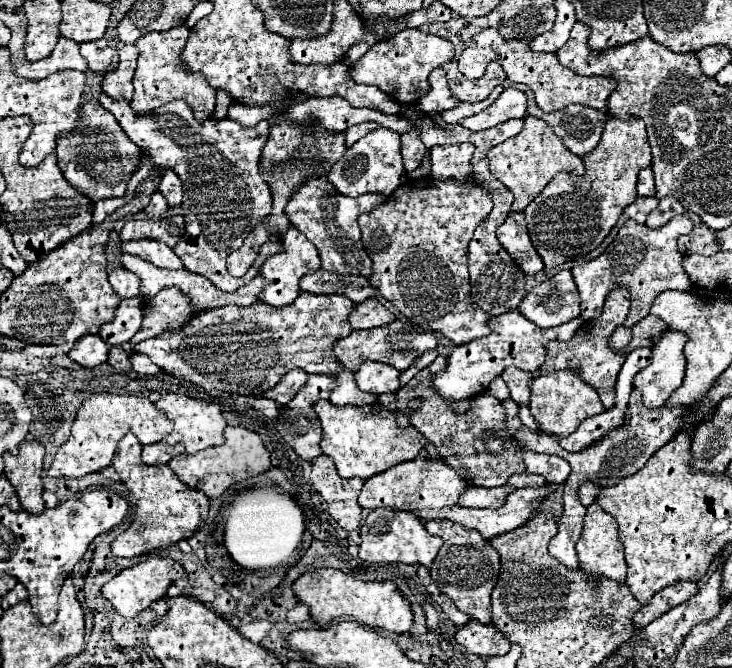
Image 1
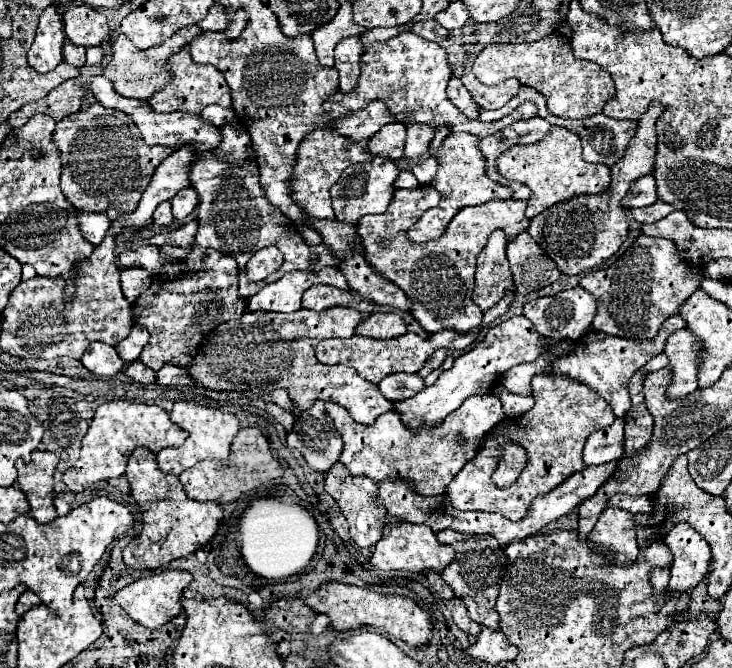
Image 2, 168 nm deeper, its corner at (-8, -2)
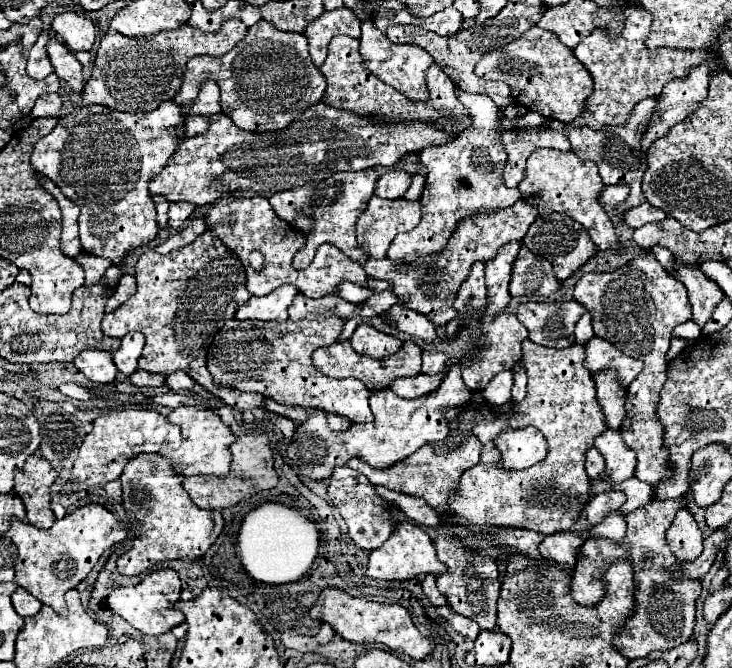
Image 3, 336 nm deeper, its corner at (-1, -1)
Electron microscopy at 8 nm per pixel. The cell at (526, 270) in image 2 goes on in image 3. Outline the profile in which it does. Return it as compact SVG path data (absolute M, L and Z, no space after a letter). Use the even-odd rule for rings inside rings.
M521 245L521 251L513 263L509 289L513 297L551 295L559 289L559 281L553 275L553 267L549 261L533 255L525 245Z

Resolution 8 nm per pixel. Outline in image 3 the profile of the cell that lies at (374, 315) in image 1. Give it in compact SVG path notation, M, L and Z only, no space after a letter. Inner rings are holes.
M361 323L353 337L349 339L351 347L357 351L357 353L365 353L369 357L385 357L385 355L391 355L395 351L399 351L399 347L403 345L401 339L397 339L395 335L387 335L387 333L381 333L377 331L373 325L369 323Z

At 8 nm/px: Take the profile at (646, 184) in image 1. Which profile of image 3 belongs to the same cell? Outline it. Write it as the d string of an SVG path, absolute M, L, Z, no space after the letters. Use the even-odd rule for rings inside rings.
M607 185L603 189L603 193L599 195L603 209L609 213L615 207L619 207L621 203L625 203L625 199L629 197L629 185Z

